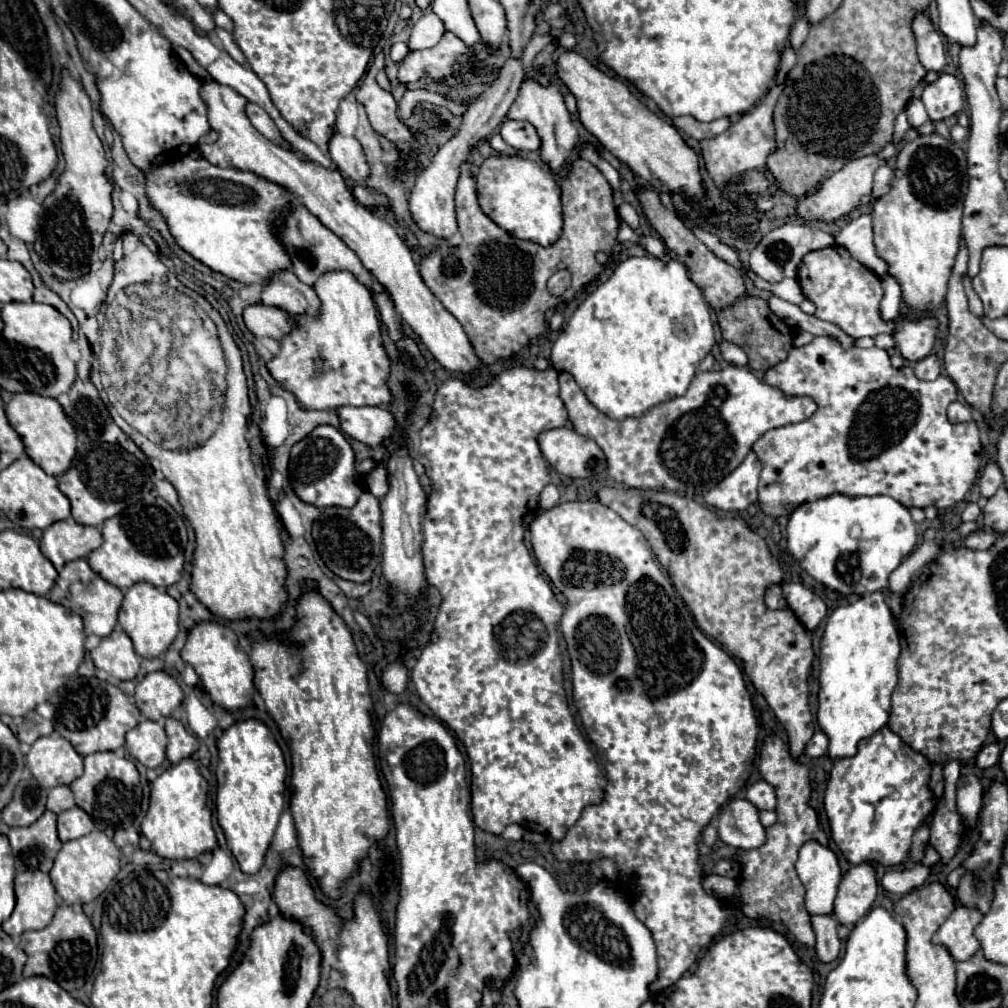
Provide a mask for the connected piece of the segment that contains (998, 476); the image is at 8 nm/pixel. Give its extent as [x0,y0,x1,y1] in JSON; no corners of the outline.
[980,462,1004,498]

